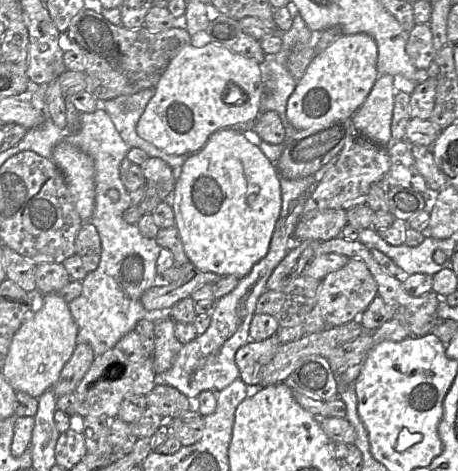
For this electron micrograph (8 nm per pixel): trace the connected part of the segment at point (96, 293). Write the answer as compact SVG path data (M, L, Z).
M109 149L108 156L89 155L95 169L95 204L89 220L97 229L101 242L98 268L82 280L82 293L68 304L71 316L78 327L77 344L88 344L95 356L112 349L137 323L149 317L141 296L156 285L156 262L162 248L154 239L144 237L136 224L124 221L123 212L131 200L120 179L120 163L127 152Z

